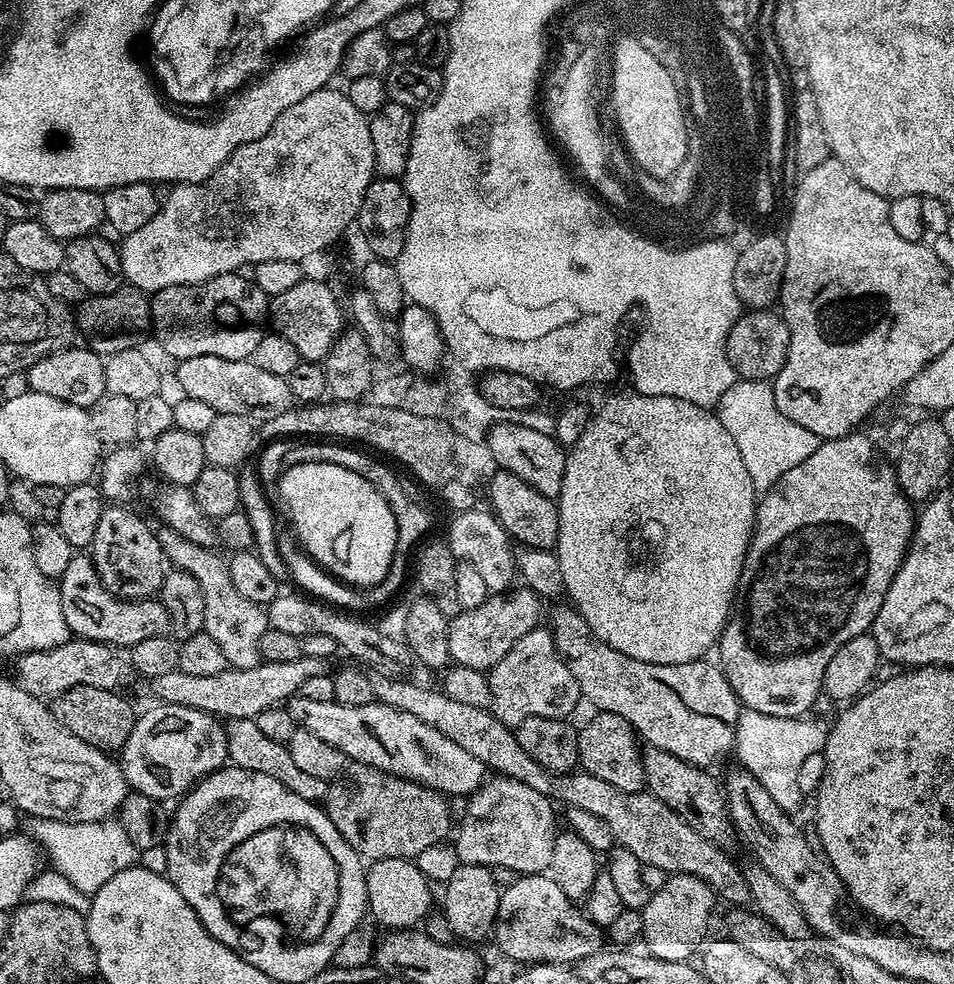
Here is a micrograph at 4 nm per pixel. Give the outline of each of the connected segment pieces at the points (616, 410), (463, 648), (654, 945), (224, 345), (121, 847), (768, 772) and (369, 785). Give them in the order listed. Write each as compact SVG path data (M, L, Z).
M635 390L620 392L617 396L612 396L600 408L600 413L593 415L588 423L584 425L582 436L578 438L576 444L567 449L568 457L566 458L566 474L563 475L562 490L558 497L558 507L560 510L560 529L556 535L554 551L561 562L562 574L564 575L564 588L566 592L573 596L575 607L579 608L581 614L586 618L586 622L595 630L602 639L608 643L614 650L626 654L630 658L638 658L642 662L654 662L655 664L681 664L691 660L699 660L707 657L708 651L713 651L714 645L719 641L720 633L724 631L724 625L727 624L729 616L734 611L734 601L738 596L738 589L742 581L740 575L744 569L744 559L748 553L748 543L752 540L752 530L756 526L756 506L758 503L758 493L756 487L752 484L750 470L746 470L746 462L742 460L742 454L730 436L730 430L722 426L719 415L715 411L703 408L692 401L686 401L682 397L648 395Z
M527 586L521 587L521 592L516 592L517 590L509 590L503 594L492 594L489 595L488 599L482 602L482 606L478 606L477 608L466 608L460 611L457 611L457 616L453 615L450 620L450 635L452 637L452 642L454 645L455 655L458 657L459 663L465 664L467 668L479 668L481 670L491 669L492 665L496 663L497 660L501 660L502 658L506 658L506 654L512 649L514 645L516 645L523 636L526 634L530 634L530 630L534 630L540 623L540 600L541 597L537 595L537 593L533 592Z
M687 874L669 875L666 886L652 892L648 897L648 904L642 909L642 940L648 943L647 955L666 962L691 961L705 943L704 931L708 928L708 919L712 916L712 907L715 904L718 904L717 893L702 878Z
M227 272L201 284L170 286L151 297L152 320L160 323L168 331L168 344L177 352L177 357L197 356L198 354L214 354L235 360L255 357L258 342L262 342L266 334L264 320L266 324L270 316L270 297L258 287L255 279L248 277L247 280L246 277L240 275L244 274Z
M37 819L34 839L41 849L52 855L51 864L80 892L95 894L110 878L137 863L138 849L115 819L98 822L66 822L65 820Z
M747 708L740 713L736 747L739 763L766 786L771 797L789 814L802 802L802 790L798 782L806 762L823 751L828 737L829 725L826 722L824 724L823 719L808 719L816 718L780 718Z
M356 764L331 785L326 811L348 845L361 857L369 861L382 858L412 860L430 846L449 839L452 808L448 803L450 800L445 793L436 792L427 784L379 772L368 764Z

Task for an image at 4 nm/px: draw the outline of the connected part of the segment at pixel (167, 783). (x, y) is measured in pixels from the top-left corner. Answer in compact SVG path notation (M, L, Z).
M163 702L155 706L137 715L130 738L119 749L118 763L135 791L161 802L175 801L199 780L229 763L228 733L225 725L220 725L223 723L209 712Z

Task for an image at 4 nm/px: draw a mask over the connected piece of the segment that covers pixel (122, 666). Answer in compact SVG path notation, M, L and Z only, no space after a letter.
M70 638L62 646L25 652L15 657L14 664L15 681L34 696L41 698L55 698L66 690L83 684L116 690L134 672L129 653L123 647L83 638Z

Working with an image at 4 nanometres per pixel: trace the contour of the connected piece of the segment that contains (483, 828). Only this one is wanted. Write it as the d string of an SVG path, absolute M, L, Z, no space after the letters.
M492 779L469 797L466 824L454 842L461 863L512 869L520 876L549 871L560 833L553 801L521 780Z

